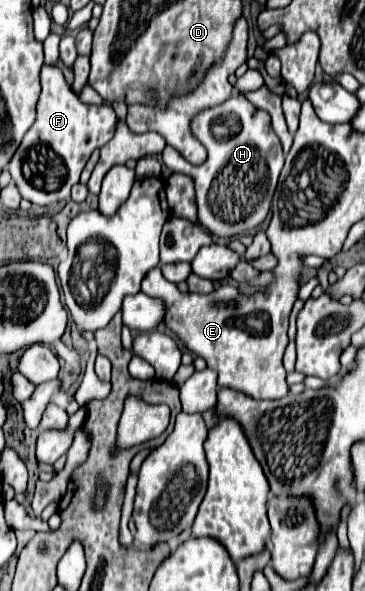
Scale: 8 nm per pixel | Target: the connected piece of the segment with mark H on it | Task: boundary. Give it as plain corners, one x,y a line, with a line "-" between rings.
233,94
223,104
201,110
191,120
191,132
207,150
207,160
201,166
191,166
171,146
165,146
161,156
171,172
183,172
195,178
197,218
201,226
219,238
233,238
257,228
269,214
279,172
285,162
269,114
257,110
245,96

